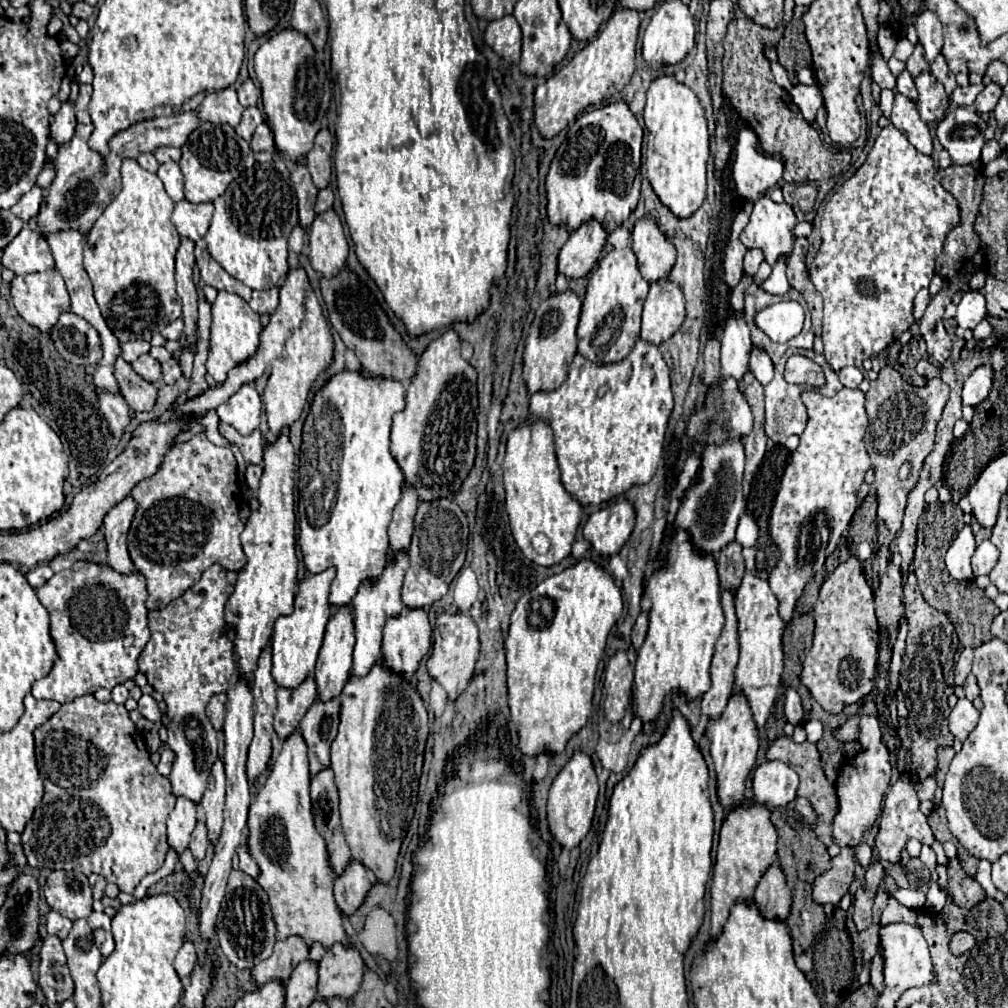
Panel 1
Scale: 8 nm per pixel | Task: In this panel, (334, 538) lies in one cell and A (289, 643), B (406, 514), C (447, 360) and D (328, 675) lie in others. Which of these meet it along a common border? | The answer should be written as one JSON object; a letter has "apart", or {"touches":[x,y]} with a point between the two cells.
{"A":{"touches":[330,584]},"B":{"touches":[391,519]},"C":{"touches":[390,437]},"D":{"touches":[342,606]}}

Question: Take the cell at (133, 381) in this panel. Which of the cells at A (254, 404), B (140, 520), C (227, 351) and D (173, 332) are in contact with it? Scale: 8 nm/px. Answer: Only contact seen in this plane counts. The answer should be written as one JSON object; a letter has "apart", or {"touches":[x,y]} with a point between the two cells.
{"A":"apart","B":"apart","C":"apart","D":"apart"}

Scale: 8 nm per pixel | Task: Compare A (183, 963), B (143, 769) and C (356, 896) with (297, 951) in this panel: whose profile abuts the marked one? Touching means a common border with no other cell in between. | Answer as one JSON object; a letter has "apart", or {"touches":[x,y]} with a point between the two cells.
{"A":"apart","B":"apart","C":"apart"}

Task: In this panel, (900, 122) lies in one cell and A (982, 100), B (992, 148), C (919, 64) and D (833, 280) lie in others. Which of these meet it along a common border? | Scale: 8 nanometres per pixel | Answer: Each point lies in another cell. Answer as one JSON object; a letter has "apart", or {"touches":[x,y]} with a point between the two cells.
{"A":"apart","B":"apart","C":"apart","D":{"touches":[909,140]}}

